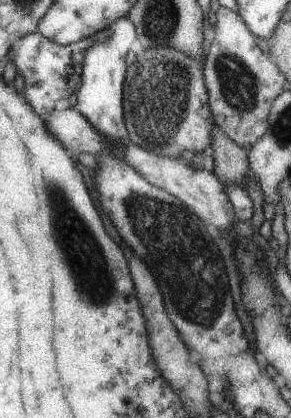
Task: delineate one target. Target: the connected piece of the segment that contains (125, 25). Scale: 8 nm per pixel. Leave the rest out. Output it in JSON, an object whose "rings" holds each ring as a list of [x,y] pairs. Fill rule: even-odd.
{"rings":[[[123,16],[109,24],[107,32],[109,32],[109,38],[85,50],[81,82],[74,94],[72,105],[95,130],[103,133],[103,138],[125,146],[130,143],[129,134],[125,128],[125,114],[123,114],[123,85],[128,67],[125,57],[130,50],[129,46],[137,40],[137,26],[129,20],[128,16]]]}

